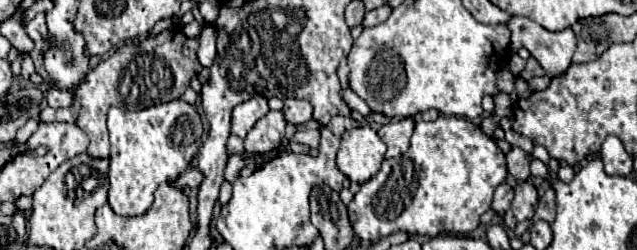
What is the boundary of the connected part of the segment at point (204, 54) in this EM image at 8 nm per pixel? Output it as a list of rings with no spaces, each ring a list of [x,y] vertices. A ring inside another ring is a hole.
[[[205,25],[205,29],[199,35],[199,49],[197,49],[197,53],[199,53],[197,57],[203,67],[211,67],[211,63],[215,59],[215,53],[217,53],[215,51],[215,37],[217,37],[215,29],[211,25]]]

